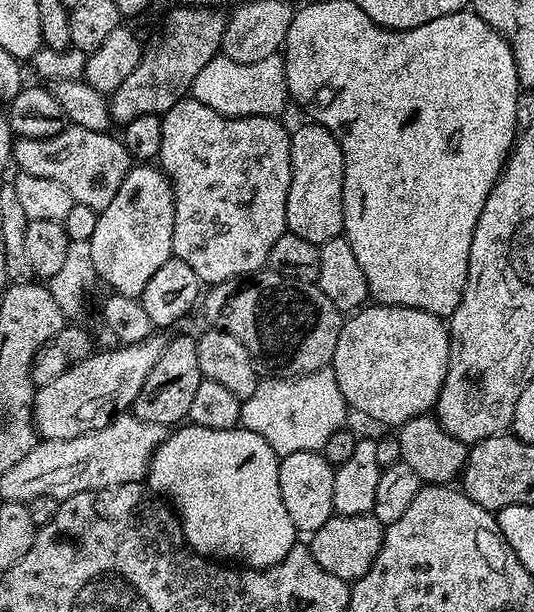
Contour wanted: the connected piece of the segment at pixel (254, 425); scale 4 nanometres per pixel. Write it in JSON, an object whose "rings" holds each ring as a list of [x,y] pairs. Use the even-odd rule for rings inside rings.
{"rings":[[[331,368],[295,379],[266,377],[259,380],[251,397],[242,402],[240,423],[247,431],[264,437],[280,457],[288,453],[317,451],[332,433],[345,426],[348,404]]]}

